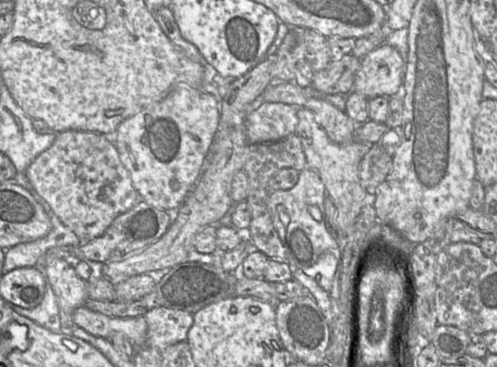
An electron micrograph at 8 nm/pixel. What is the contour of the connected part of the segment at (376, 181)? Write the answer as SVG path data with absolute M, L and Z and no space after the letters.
M377 143L370 147L359 163L359 178L369 194L375 194L377 187L386 179L392 168L392 156Z

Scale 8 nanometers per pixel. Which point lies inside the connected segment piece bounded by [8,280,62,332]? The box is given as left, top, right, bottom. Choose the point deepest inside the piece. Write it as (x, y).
(46, 314)

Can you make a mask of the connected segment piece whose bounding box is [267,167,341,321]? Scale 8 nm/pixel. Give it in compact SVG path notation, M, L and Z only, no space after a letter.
M311 168L300 171L299 179L294 187L288 190L275 190L267 198L267 207L281 242L286 249L286 259L293 279L304 285L312 293L312 297L328 321L339 316L340 303L340 261L341 252L335 236L330 232L324 217L324 199L326 188L319 174Z

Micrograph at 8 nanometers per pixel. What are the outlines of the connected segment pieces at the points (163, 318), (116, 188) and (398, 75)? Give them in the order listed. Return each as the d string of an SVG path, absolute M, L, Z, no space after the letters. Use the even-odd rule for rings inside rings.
M157 307L144 315L147 336L144 346L164 348L187 340L193 314L183 310Z
M77 130L56 133L54 143L40 153L25 171L32 189L76 234L80 245L101 236L117 216L142 201L113 140L107 136Z
M382 44L360 60L353 92L370 99L378 96L392 97L403 91L405 61L399 52Z

